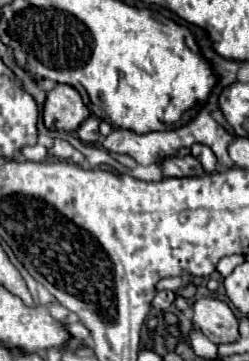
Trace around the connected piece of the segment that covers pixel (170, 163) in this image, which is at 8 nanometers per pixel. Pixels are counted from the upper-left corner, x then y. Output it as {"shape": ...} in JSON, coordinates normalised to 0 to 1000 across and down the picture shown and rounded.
{"shape":[[[715,429],[667,435],[667,440],[651,440],[643,468],[651,468],[659,490],[787,490],[787,485],[819,485],[811,457],[771,429],[755,429],[755,435],[715,435]]]}

